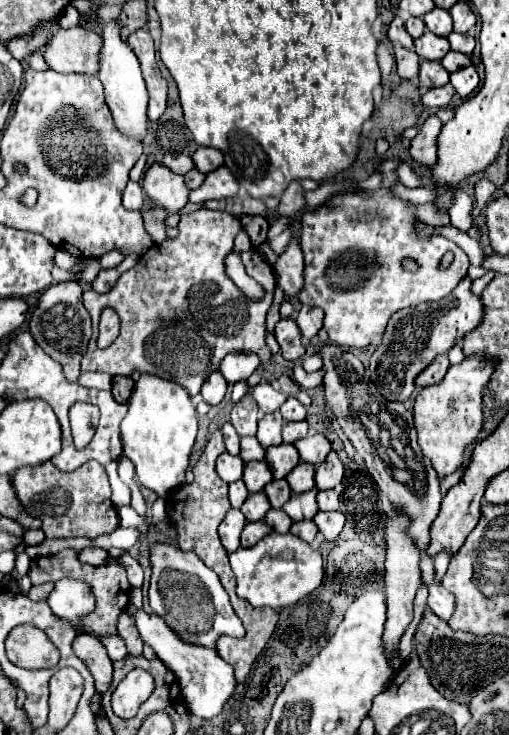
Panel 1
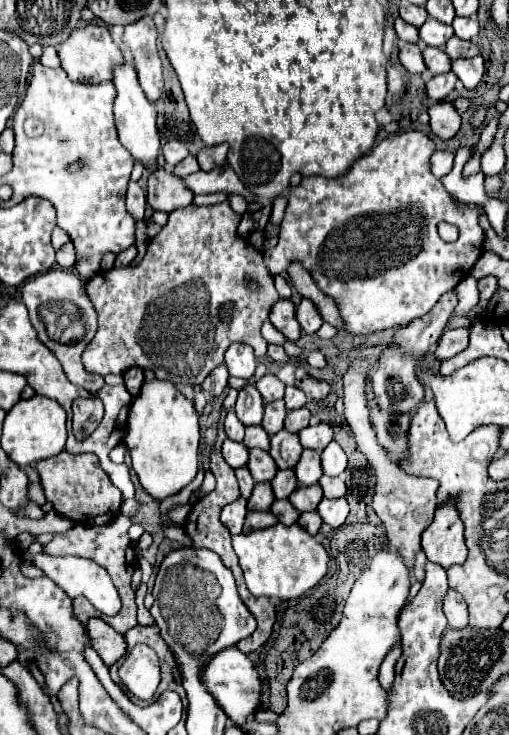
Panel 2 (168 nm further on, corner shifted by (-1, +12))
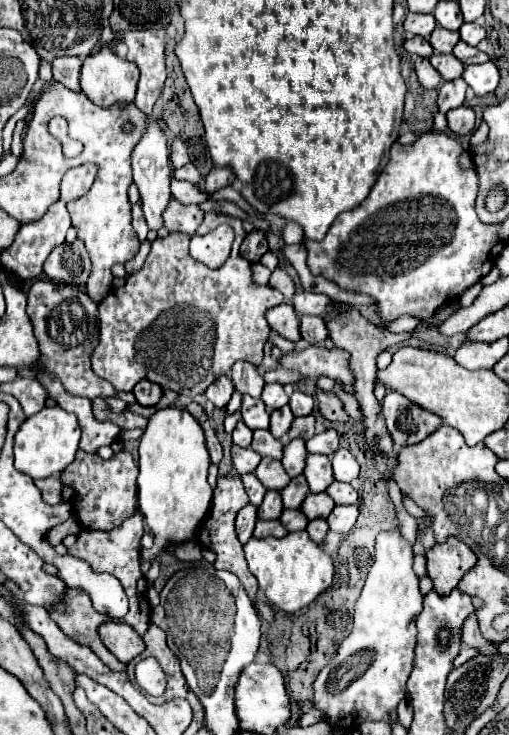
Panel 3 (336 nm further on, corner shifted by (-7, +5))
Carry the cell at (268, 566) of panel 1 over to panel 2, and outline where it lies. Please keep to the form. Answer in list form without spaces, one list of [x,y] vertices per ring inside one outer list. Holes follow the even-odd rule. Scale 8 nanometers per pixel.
[[[274,524],[266,530],[238,534],[232,538],[232,546],[240,560],[246,586],[254,596],[268,596],[280,600],[298,598],[306,590],[316,586],[328,572],[328,554],[324,546],[318,544],[316,538],[298,524]]]

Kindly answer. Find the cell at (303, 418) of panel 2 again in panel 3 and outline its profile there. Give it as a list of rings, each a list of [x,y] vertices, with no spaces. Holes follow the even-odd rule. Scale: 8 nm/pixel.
[[[306,415],[306,417],[296,417],[290,431],[288,431],[288,439],[312,439],[314,437],[314,415]]]

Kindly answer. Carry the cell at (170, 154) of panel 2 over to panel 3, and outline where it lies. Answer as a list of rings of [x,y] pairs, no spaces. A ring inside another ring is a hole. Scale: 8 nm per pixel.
[[[174,139],[172,145],[170,145],[170,161],[174,165],[174,169],[178,167],[184,167],[190,159],[188,159],[188,151],[186,151],[186,145],[182,143],[182,139]]]

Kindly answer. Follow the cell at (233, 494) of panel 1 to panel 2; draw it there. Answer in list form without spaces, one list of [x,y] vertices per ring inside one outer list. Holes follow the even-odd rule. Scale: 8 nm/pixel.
[[[244,466],[244,468],[238,468],[238,470],[236,470],[236,478],[238,478],[238,484],[240,484],[240,494],[242,494],[242,498],[248,500],[250,494],[252,494],[252,488],[254,488],[254,480],[252,480],[248,468],[246,468],[246,466]]]

